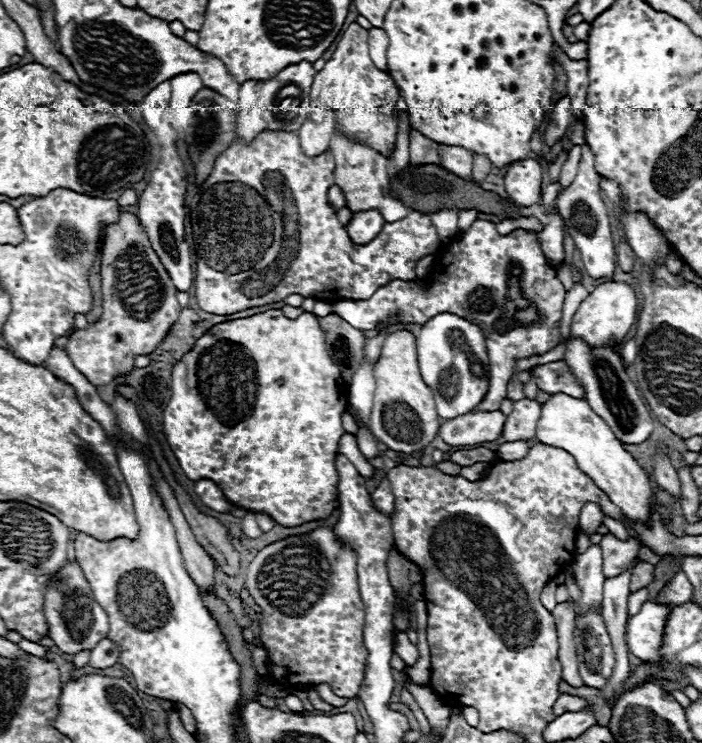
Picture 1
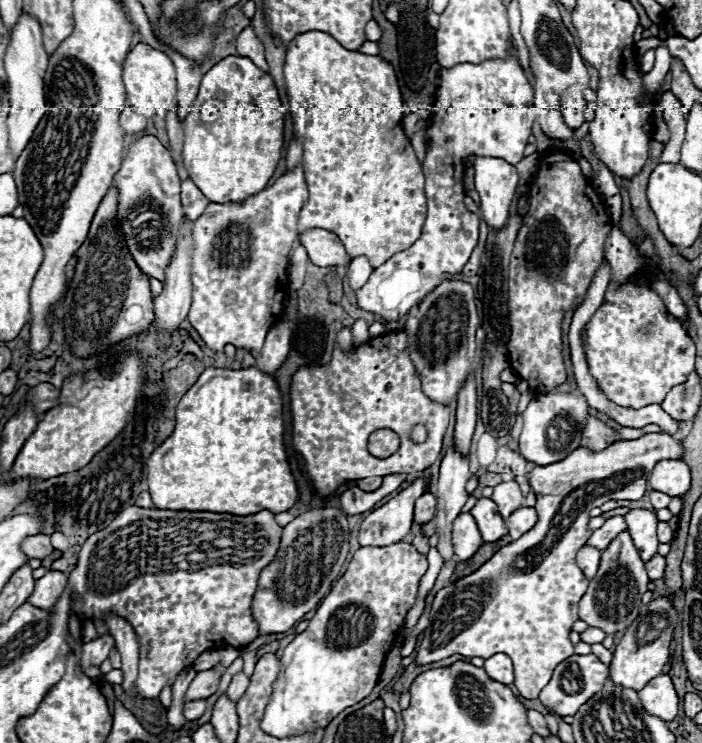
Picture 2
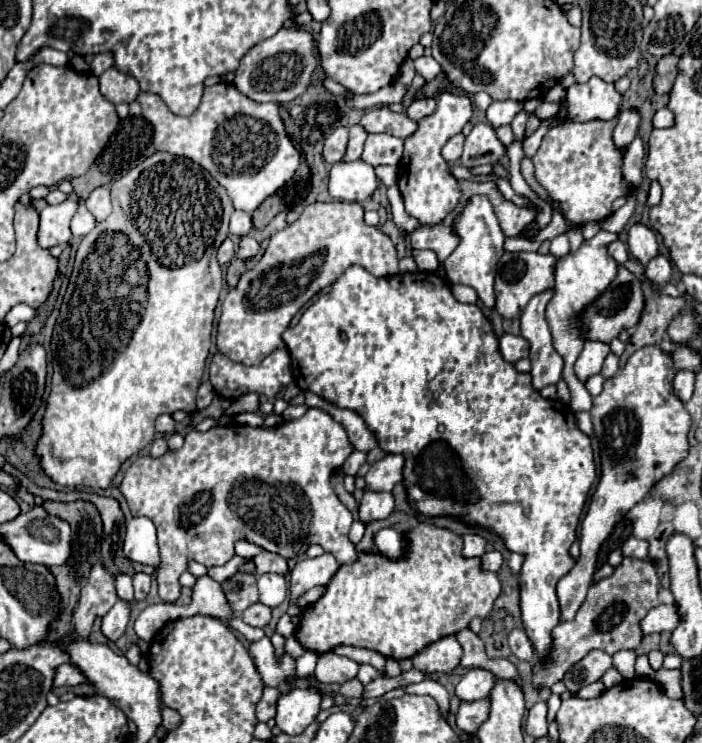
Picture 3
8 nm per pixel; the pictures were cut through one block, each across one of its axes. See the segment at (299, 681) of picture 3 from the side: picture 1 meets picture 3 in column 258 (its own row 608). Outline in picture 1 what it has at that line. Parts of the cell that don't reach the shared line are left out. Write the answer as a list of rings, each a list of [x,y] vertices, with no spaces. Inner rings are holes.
[[[644,602],[640,612],[630,616],[626,626],[628,650],[644,662],[660,660],[660,646],[664,644],[664,628],[670,614],[668,604]]]

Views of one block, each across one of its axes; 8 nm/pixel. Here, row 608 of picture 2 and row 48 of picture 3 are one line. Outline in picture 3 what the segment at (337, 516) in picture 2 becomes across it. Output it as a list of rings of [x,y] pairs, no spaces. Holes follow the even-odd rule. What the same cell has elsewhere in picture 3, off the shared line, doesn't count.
[[[282,28],[272,38],[256,44],[242,60],[236,70],[234,86],[254,102],[292,102],[304,94],[310,86],[312,72],[316,68],[314,38],[304,30]]]

